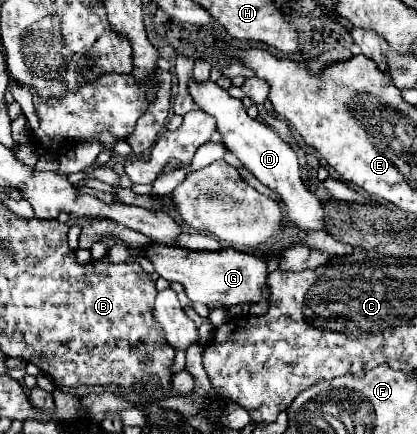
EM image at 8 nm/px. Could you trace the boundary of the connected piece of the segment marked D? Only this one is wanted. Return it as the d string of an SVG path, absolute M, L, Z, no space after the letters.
M194 79L188 83L190 87L190 95L194 97L194 101L200 105L202 111L210 113L212 117L216 117L218 123L218 133L222 135L222 143L242 161L242 165L266 187L270 187L274 193L280 195L280 203L286 209L286 217L290 219L292 227L310 233L310 231L326 231L326 217L324 217L324 205L322 201L316 197L316 193L312 193L302 179L300 173L300 163L296 153L292 151L292 147L282 141L274 129L270 129L268 125L250 119L246 115L246 109L242 107L240 99L234 99L228 95L228 91L220 89L216 83L206 81L202 85L198 85Z

